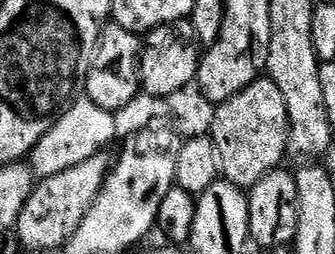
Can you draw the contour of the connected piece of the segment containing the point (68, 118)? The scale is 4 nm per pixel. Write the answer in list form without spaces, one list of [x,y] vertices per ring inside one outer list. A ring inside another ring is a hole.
[[[87,97],[77,98],[57,119],[51,130],[40,139],[39,145],[32,149],[30,166],[35,176],[41,179],[57,175],[99,154],[104,149],[103,145],[116,135],[116,119],[117,116],[113,112],[94,105]]]

